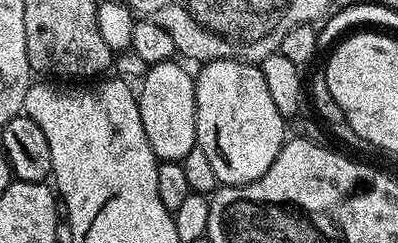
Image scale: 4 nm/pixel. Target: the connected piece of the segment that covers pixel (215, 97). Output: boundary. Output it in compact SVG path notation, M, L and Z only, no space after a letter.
M217 58L211 62L201 63L194 80L196 92L196 145L208 156L212 168L216 171L222 186L243 186L252 180L260 180L280 148L288 140L286 134L287 119L276 108L272 95L268 93L268 84L264 81L261 69L255 63L241 62L235 58Z

